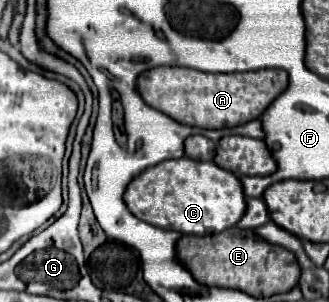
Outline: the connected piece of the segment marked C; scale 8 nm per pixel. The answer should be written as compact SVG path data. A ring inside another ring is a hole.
M190 158L166 160L146 168L128 184L124 202L128 210L142 222L164 230L198 236L224 232L236 226L246 210L242 184L232 172L216 166L214 162L200 162Z

